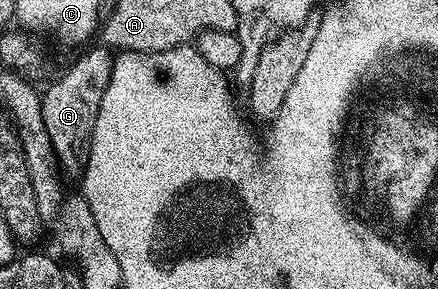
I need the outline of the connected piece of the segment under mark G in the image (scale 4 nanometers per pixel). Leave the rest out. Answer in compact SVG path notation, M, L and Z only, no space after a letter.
M102 44L84 53L62 76L52 83L41 95L43 120L50 135L51 146L59 169L67 176L79 177L89 158L94 126L98 120L98 109L101 108L110 76L113 75L115 55Z

